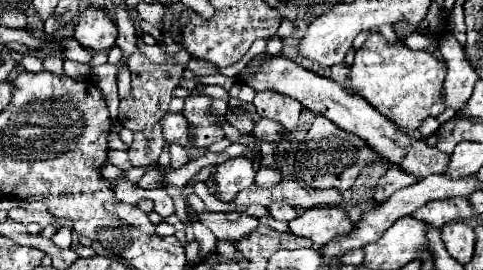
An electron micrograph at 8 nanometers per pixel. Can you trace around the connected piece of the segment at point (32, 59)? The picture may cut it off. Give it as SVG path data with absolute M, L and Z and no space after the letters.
M31 54L25 56L21 60L20 65L23 66L26 71L32 73L37 73L44 70L43 61Z

